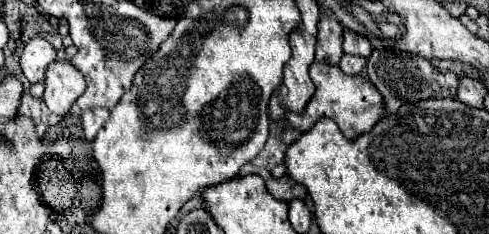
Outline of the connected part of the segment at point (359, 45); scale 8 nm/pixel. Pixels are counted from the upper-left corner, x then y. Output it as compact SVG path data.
M344 31L344 53L350 55L360 55L360 57L370 57L372 53L372 45L364 35L358 35L354 31Z

